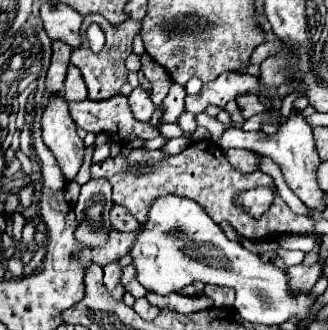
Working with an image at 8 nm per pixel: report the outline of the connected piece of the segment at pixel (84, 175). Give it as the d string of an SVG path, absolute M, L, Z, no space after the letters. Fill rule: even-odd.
M93 145L85 148L83 164L78 172L78 175L75 176L73 182L76 182L80 186L91 180L90 178L90 166L92 163L93 157Z

